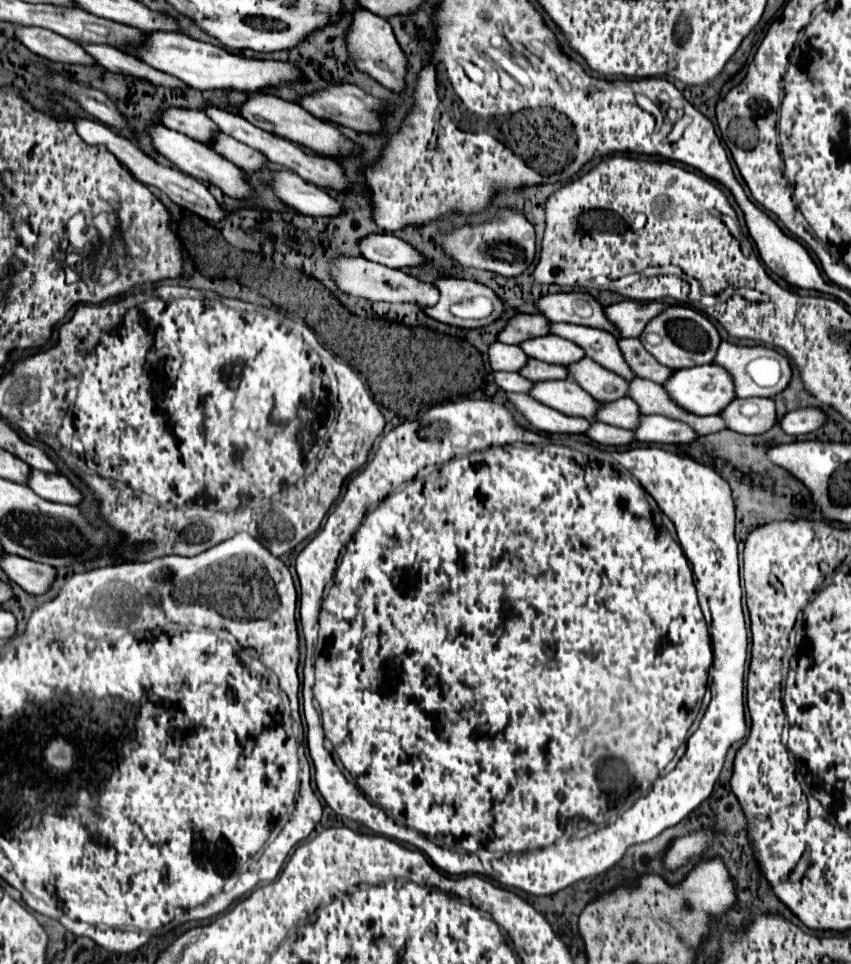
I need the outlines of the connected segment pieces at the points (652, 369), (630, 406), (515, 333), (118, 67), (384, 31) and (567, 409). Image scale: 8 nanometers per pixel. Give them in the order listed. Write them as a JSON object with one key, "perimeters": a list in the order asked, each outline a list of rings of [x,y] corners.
{"perimeters":[[[[629,338],[629,340],[619,340],[619,348],[623,352],[623,356],[627,358],[625,362],[629,364],[629,368],[633,370],[635,376],[641,378],[649,378],[653,382],[663,382],[667,380],[667,376],[673,372],[667,366],[661,366],[645,348],[637,338]]],[[[619,398],[615,402],[605,402],[599,412],[597,412],[597,420],[607,422],[611,426],[619,426],[619,428],[635,428],[635,420],[639,418],[639,410],[635,408],[635,402],[631,402],[629,398]]],[[[515,314],[511,320],[507,320],[503,332],[497,334],[497,340],[505,344],[519,344],[527,338],[549,334],[547,324],[549,322],[539,314]]],[[[81,44],[81,48],[93,56],[93,60],[103,66],[105,70],[119,72],[119,74],[129,74],[135,78],[145,78],[157,86],[171,86],[171,88],[185,88],[183,82],[175,80],[175,76],[167,76],[163,72],[155,72],[155,68],[147,68],[147,64],[135,60],[133,56],[127,56],[125,52],[119,52],[113,46],[107,44]]],[[[357,8],[353,12],[353,22],[345,34],[345,46],[347,46],[351,62],[355,64],[355,68],[359,72],[369,74],[371,78],[375,78],[379,84],[383,84],[389,90],[399,92],[403,88],[407,60],[405,60],[405,54],[399,48],[395,34],[393,34],[393,30],[385,18],[379,18],[365,8]]],[[[567,378],[535,382],[529,396],[549,408],[565,412],[567,416],[583,416],[589,422],[595,422],[595,412],[599,408],[599,402],[595,402],[587,392]]]]}

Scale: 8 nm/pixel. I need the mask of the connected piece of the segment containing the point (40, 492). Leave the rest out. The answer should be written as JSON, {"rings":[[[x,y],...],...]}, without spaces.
{"rings":[[[29,470],[27,474],[27,486],[41,498],[61,504],[77,504],[81,500],[81,494],[71,486],[71,482],[53,472],[41,472],[41,470]]]}

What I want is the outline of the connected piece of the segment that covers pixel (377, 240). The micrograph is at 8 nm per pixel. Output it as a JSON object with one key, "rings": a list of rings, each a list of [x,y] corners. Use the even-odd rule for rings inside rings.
{"rings":[[[369,234],[357,242],[357,250],[363,258],[383,264],[387,268],[417,266],[423,262],[421,254],[413,250],[407,242],[399,240],[393,234]]]}

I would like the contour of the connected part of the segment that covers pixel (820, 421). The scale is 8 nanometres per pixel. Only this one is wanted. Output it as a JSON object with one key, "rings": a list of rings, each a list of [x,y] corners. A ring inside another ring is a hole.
{"rings":[[[803,408],[803,410],[793,410],[781,418],[781,428],[785,434],[799,436],[799,434],[809,434],[825,424],[825,414],[817,408]]]}

